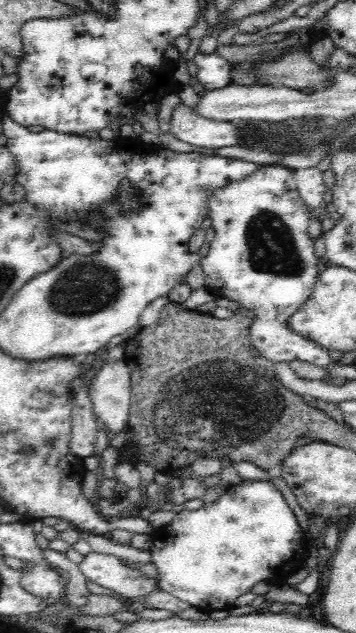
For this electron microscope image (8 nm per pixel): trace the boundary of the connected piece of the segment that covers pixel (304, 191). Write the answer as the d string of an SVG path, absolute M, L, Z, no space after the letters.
M316 166L294 170L298 194L310 210L319 208L328 192L322 177L322 172Z

